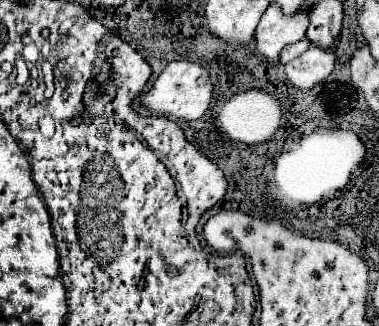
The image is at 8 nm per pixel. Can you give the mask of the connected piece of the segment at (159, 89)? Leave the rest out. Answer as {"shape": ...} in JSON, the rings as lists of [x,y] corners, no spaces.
{"shape":[[[173,61],[159,75],[153,89],[143,95],[143,105],[155,111],[157,115],[169,115],[173,119],[193,121],[207,111],[211,95],[213,95],[213,85],[209,79],[209,71],[205,67],[191,61]]]}

